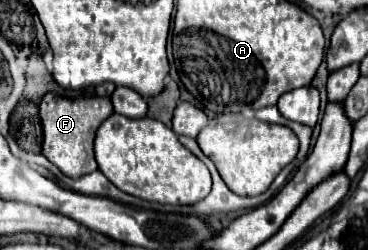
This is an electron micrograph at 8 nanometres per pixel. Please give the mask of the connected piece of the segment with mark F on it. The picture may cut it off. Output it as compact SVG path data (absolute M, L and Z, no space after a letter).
M45 94L39 104L39 116L43 124L43 156L53 162L65 176L81 178L97 170L93 140L99 124L113 114L113 104L109 98L65 98L59 94Z

